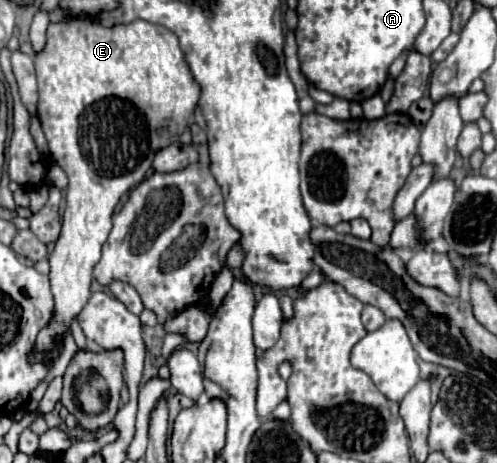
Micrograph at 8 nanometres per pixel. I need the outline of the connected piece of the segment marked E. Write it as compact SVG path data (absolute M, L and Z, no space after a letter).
M70 19L50 23L46 37L44 51L34 55L38 77L38 119L54 163L68 175L68 205L62 219L60 239L48 257L56 313L50 325L38 335L36 345L40 349L50 349L56 335L66 335L70 331L70 321L80 313L90 297L90 283L94 279L92 269L100 261L100 249L110 235L112 215L120 197L148 175L152 159L160 149L178 141L200 99L198 83L186 69L178 37L162 25L134 19L126 25L102 27L92 19Z

